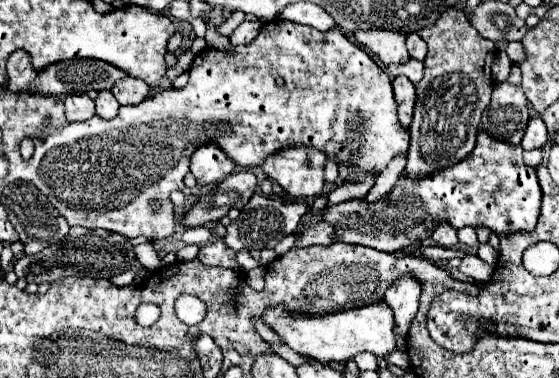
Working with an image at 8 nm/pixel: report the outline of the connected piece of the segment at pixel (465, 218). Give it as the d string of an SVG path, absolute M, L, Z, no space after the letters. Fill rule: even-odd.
M480 130L476 148L460 164L436 170L418 182L402 174L380 200L346 200L336 206L326 206L320 218L334 226L338 242L360 244L380 252L398 252L414 244L414 240L430 238L440 222L456 230L482 224L498 236L530 230L538 222L542 190L536 170L522 162L522 152L520 146L504 144Z

